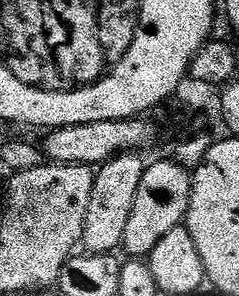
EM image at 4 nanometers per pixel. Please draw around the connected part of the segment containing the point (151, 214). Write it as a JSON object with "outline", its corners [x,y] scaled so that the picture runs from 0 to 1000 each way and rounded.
{"outline":[[[682,534],[649,554],[615,551],[603,601],[586,601],[586,642],[569,642],[569,696],[552,696],[552,736],[536,736],[536,764],[519,774],[506,848],[531,851],[523,861],[544,872],[623,868],[628,851],[653,845],[653,818],[669,818],[703,777],[749,767],[774,747],[808,625],[799,571],[757,568],[732,541]]]}

